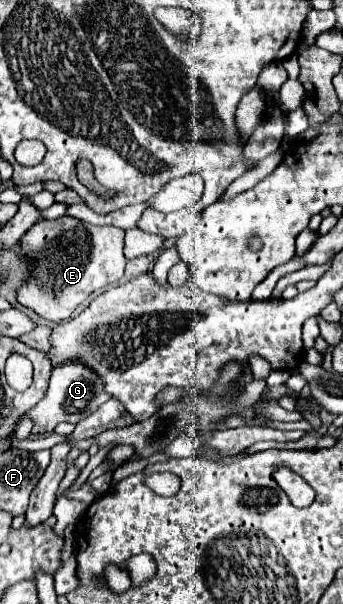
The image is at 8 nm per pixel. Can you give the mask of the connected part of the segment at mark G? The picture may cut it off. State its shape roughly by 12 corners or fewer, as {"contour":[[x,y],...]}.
{"contour":[[81,360],[53,368],[45,396],[23,416],[33,432],[79,424],[109,398]]}

